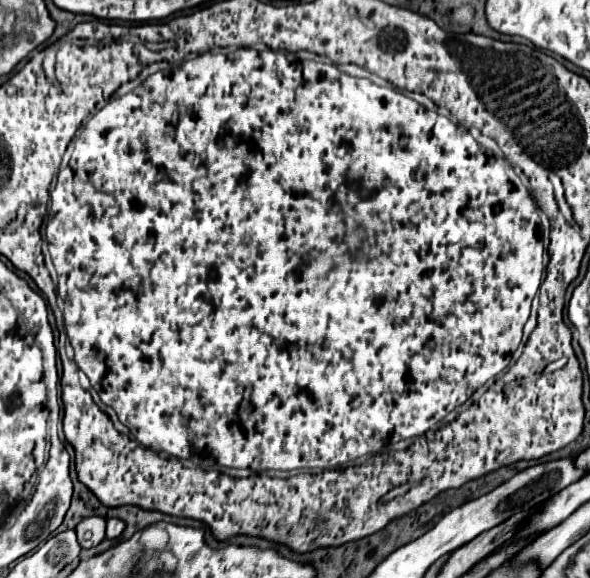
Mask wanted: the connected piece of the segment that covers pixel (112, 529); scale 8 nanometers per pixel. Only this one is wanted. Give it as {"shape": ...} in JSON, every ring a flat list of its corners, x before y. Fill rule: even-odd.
{"shape":[[107,519,107,539,117,539,125,529,125,523,121,519]]}

